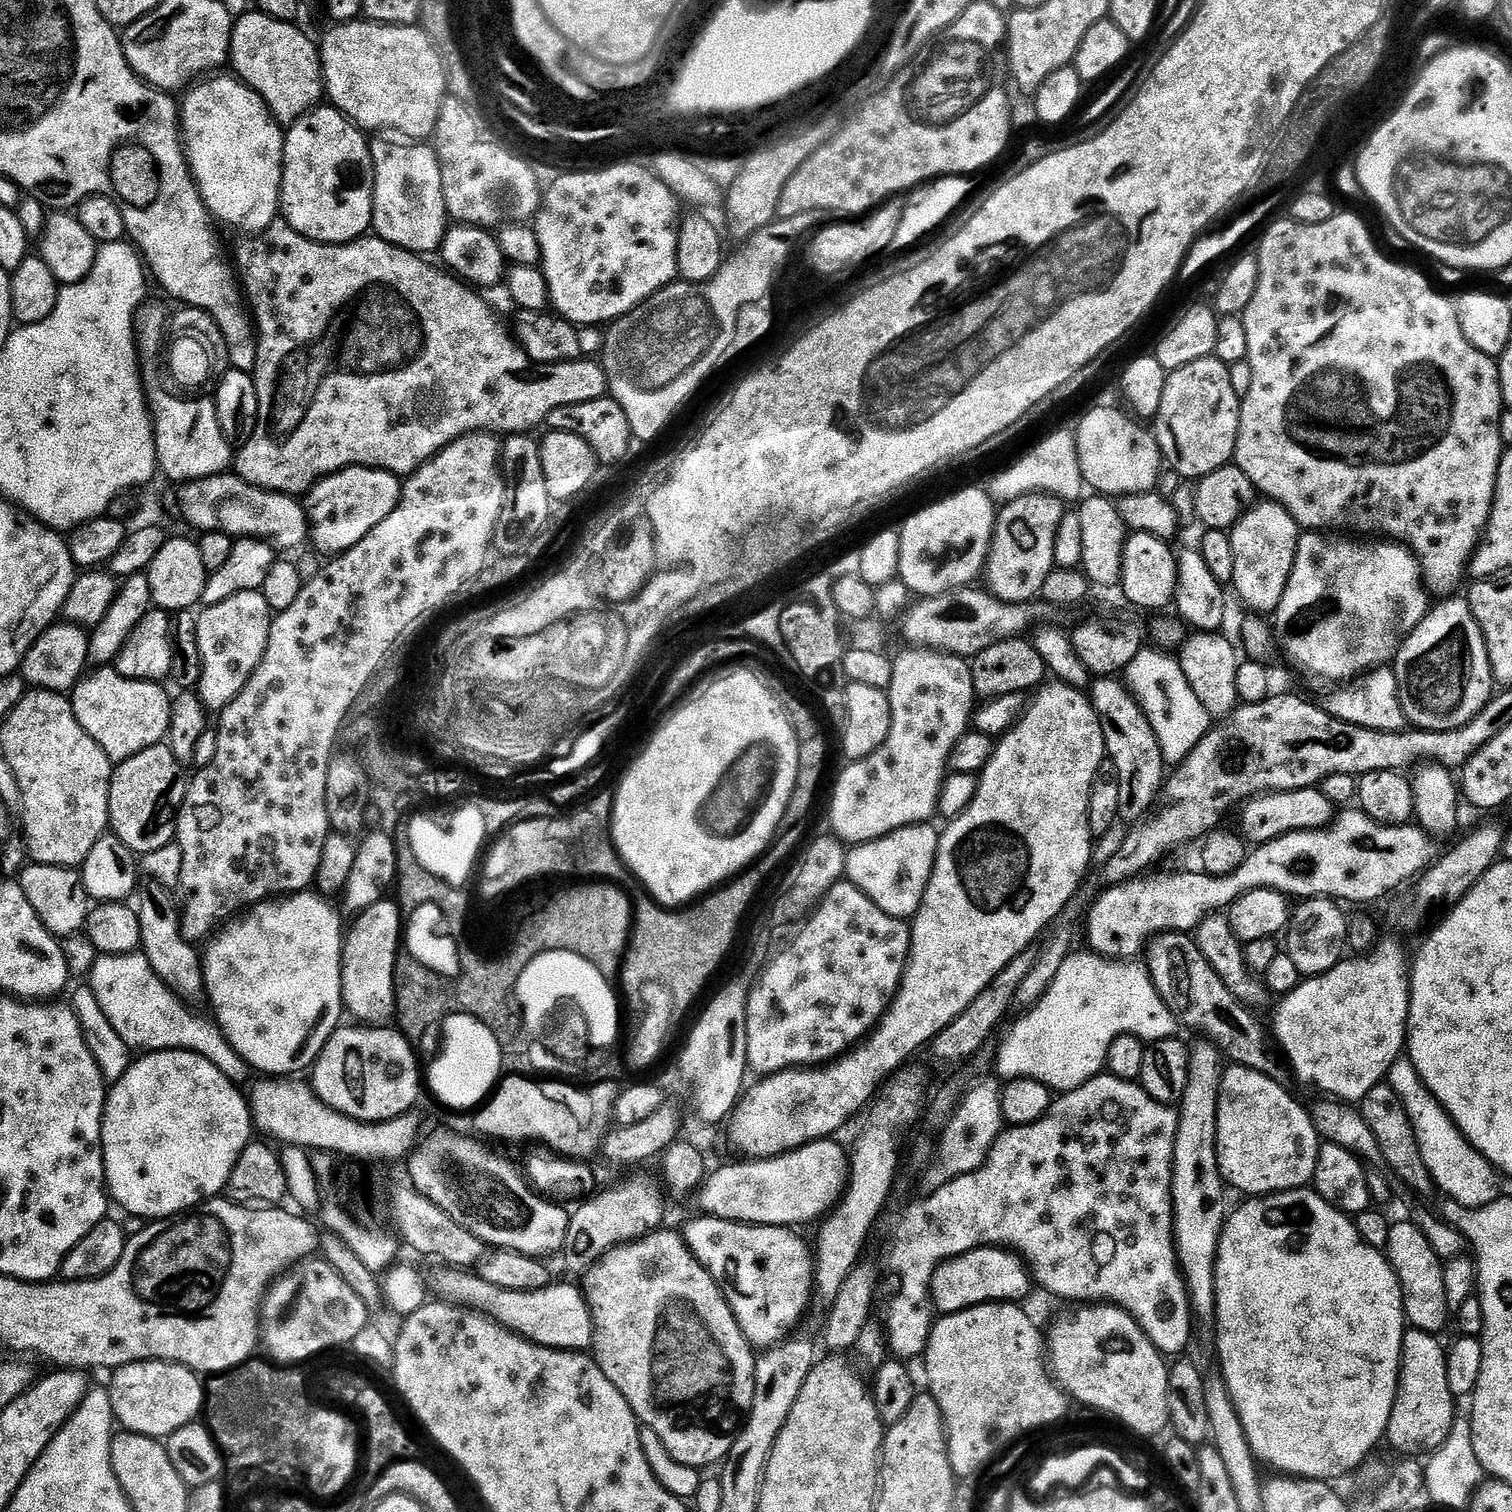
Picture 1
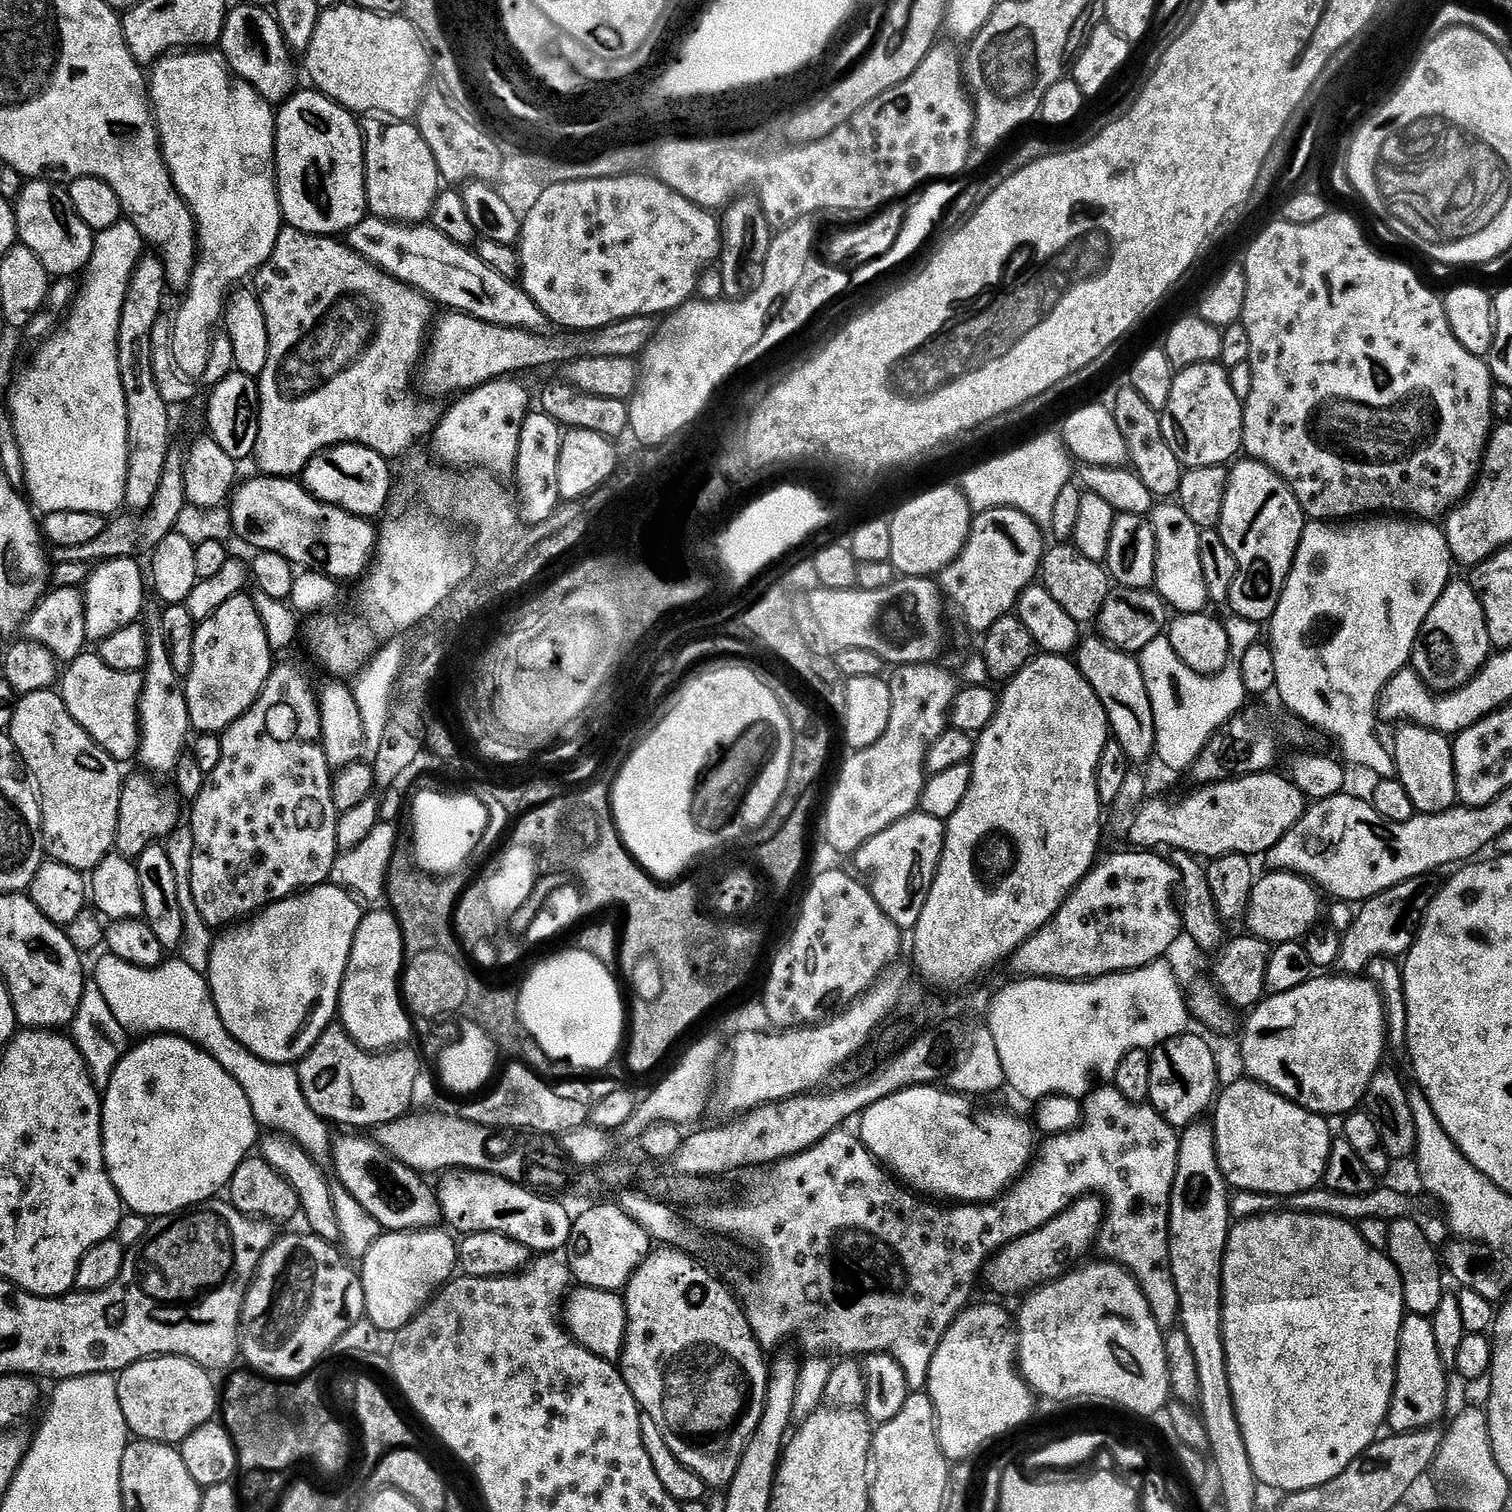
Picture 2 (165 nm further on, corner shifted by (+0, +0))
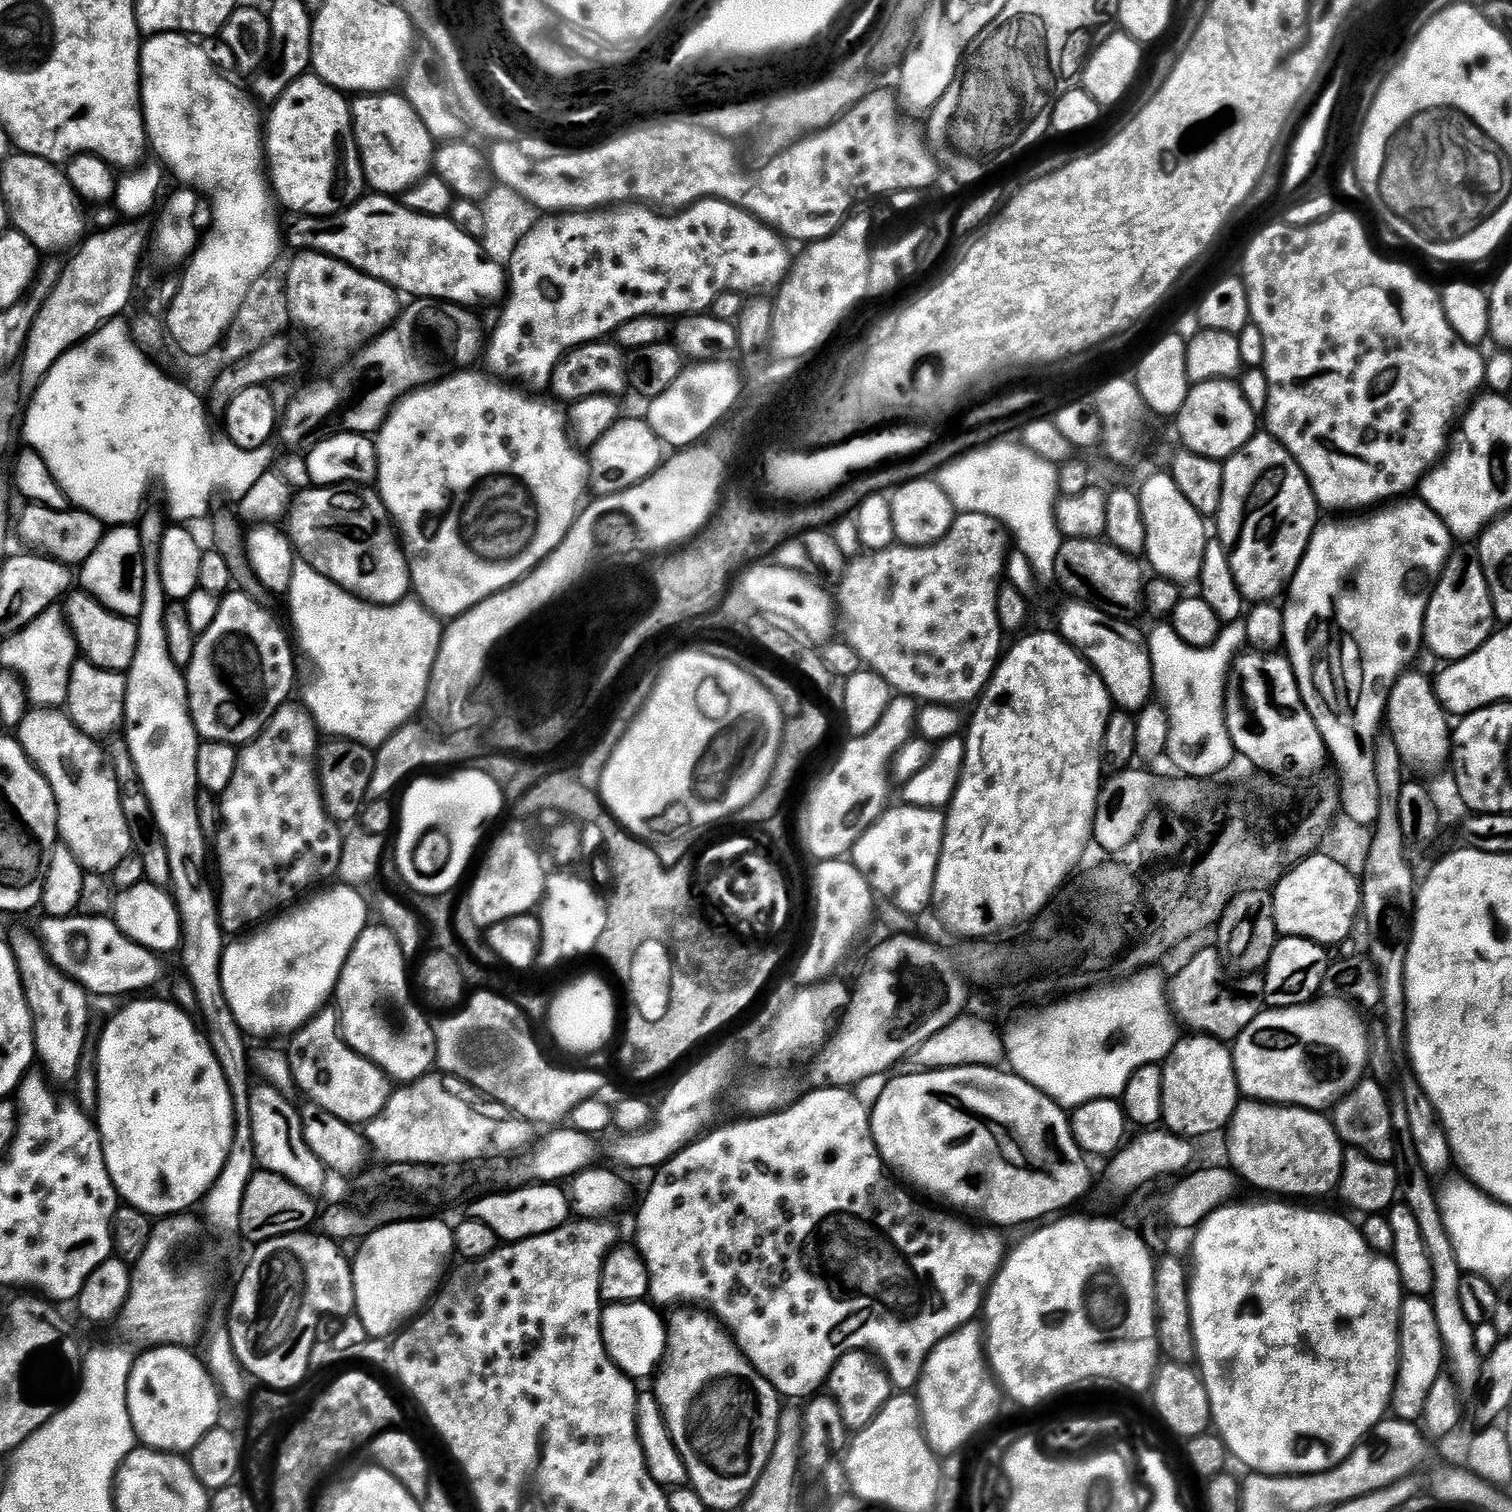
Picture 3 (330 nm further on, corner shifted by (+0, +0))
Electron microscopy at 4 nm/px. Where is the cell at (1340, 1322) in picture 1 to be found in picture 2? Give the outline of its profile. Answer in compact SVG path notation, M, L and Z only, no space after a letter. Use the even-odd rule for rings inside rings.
M1282 1211L1231 1225L1224 1251L1224 1349L1242 1438L1246 1442L1254 1474L1263 1487L1265 1484L1268 1488L1277 1488L1280 1494L1287 1494L1322 1486L1338 1478L1350 1462L1376 1443L1381 1435L1380 1427L1383 1429L1388 1419L1388 1407L1396 1385L1396 1355L1405 1315L1404 1291L1398 1270L1385 1253L1366 1246L1355 1223L1333 1216L1316 1216L1313 1212Z

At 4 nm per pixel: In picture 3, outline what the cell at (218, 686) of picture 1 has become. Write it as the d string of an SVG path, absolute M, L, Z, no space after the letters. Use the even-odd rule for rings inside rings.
M232 590L221 599L218 618L214 618L214 622L210 622L210 630L199 633L196 649L192 655L192 661L188 663L186 669L186 679L188 682L188 708L192 711L192 721L194 722L197 733L199 733L205 741L216 741L233 746L249 744L249 742L268 725L272 715L274 715L281 706L289 703L291 696L288 695L291 694L292 687L296 684L296 660L292 657L294 644L290 639L289 633L286 630L286 633L284 633L283 628L279 622L271 616L270 612L267 607L259 605L258 602L254 602L254 599L248 597L244 592Z

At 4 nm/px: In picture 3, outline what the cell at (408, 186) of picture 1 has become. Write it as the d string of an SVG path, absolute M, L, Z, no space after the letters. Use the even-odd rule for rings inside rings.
M360 94L350 107L364 183L373 193L396 198L429 175L434 164L434 141L403 94Z

